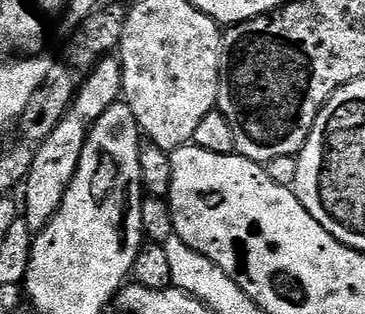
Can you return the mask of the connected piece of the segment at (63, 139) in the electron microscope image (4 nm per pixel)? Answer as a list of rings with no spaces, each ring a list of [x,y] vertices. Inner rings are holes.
[[[116,56],[103,58],[96,65],[94,72],[82,84],[82,88],[76,93],[72,106],[66,112],[66,116],[46,136],[42,148],[38,148],[38,156],[34,156],[34,164],[30,164],[28,177],[22,183],[24,190],[24,206],[22,202],[22,218],[28,223],[34,232],[44,229],[44,226],[55,216],[62,200],[66,196],[66,188],[74,180],[74,172],[78,168],[78,160],[82,156],[82,148],[88,139],[88,131],[115,102],[122,98],[122,68],[120,59]]]

